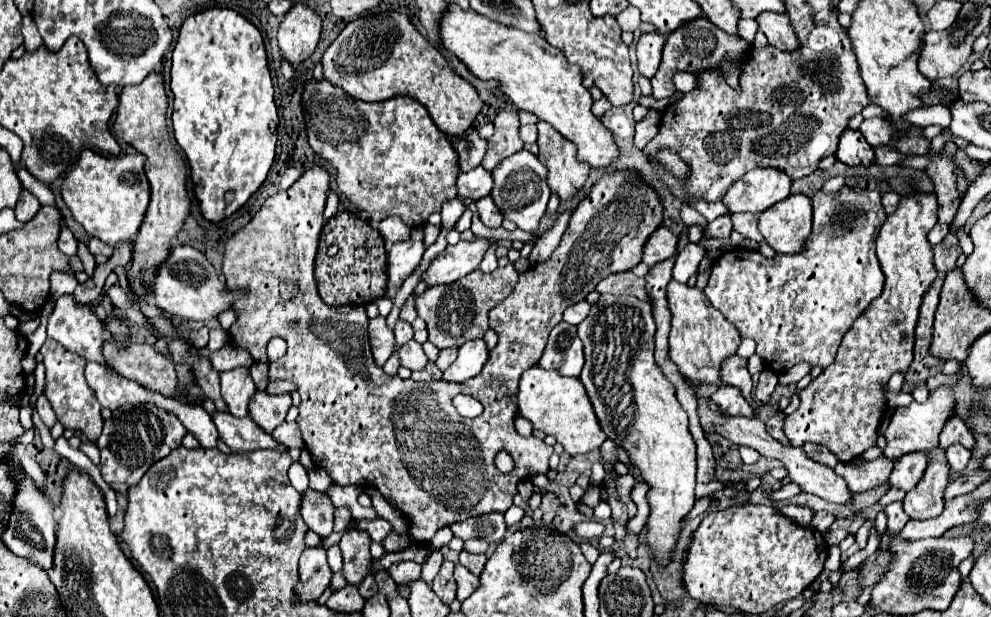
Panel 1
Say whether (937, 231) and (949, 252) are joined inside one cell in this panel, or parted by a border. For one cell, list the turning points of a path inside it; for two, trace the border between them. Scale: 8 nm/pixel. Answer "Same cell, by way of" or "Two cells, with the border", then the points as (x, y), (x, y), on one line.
Two cells, with the border (933, 246), (936, 246), (938, 245), (938, 243), (941, 243), (942, 239), (945, 239), (946, 235), (948, 235), (948, 233), (952, 231)

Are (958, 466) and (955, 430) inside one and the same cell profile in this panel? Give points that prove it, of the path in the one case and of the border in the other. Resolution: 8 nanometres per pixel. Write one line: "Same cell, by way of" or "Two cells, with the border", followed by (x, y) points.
Two cells, with the border (945, 450), (948, 450), (952, 445), (960, 444), (962, 447), (965, 447), (966, 449), (969, 449), (972, 452)

